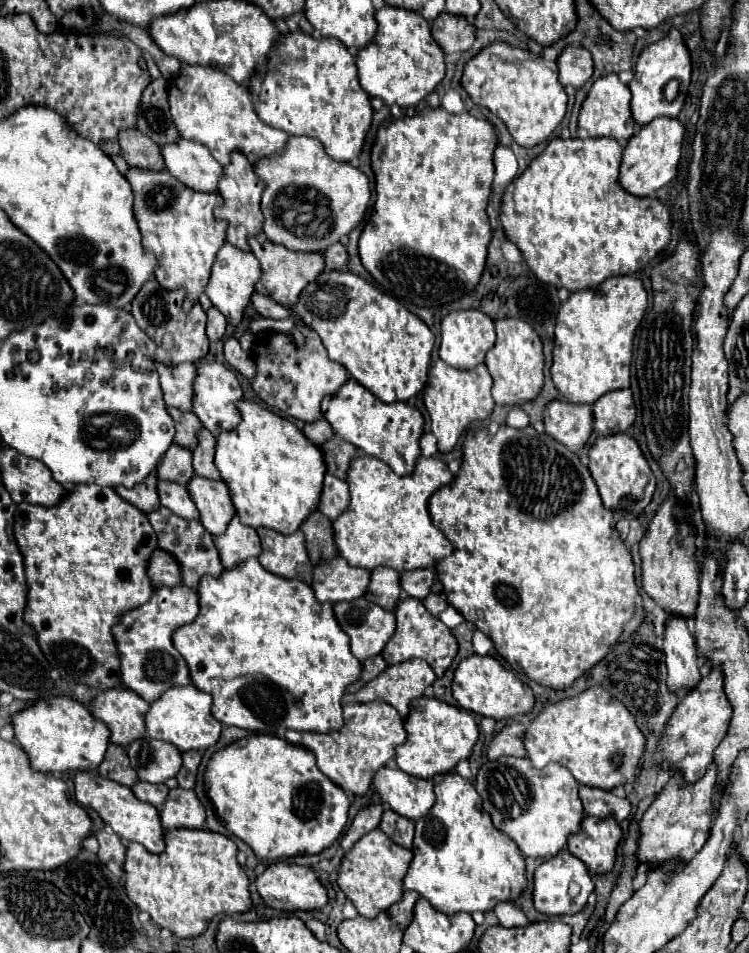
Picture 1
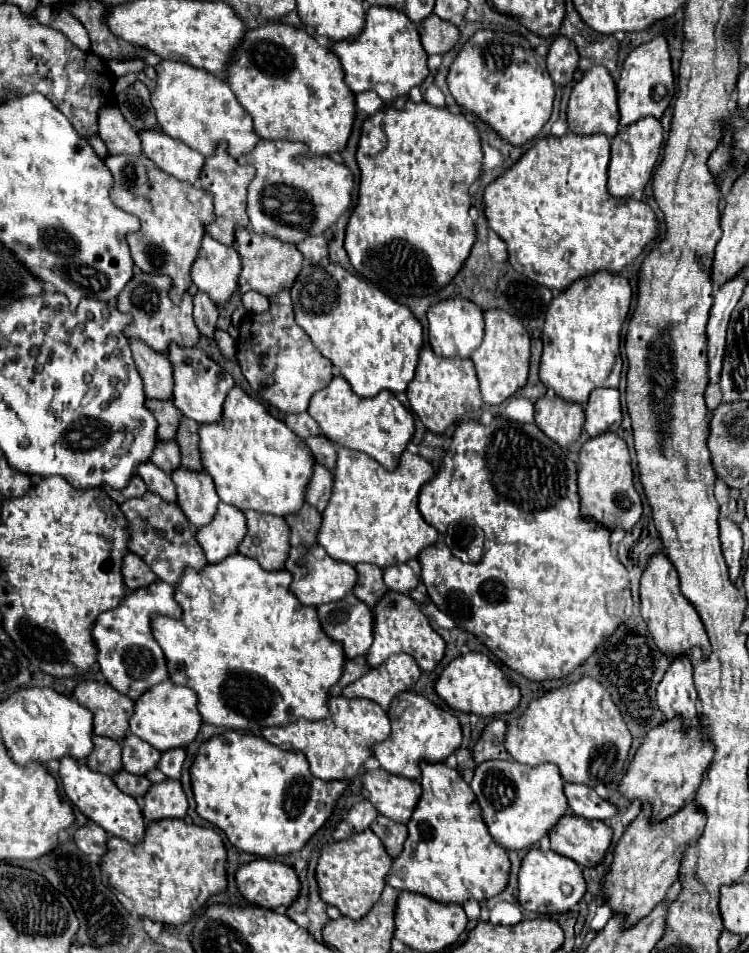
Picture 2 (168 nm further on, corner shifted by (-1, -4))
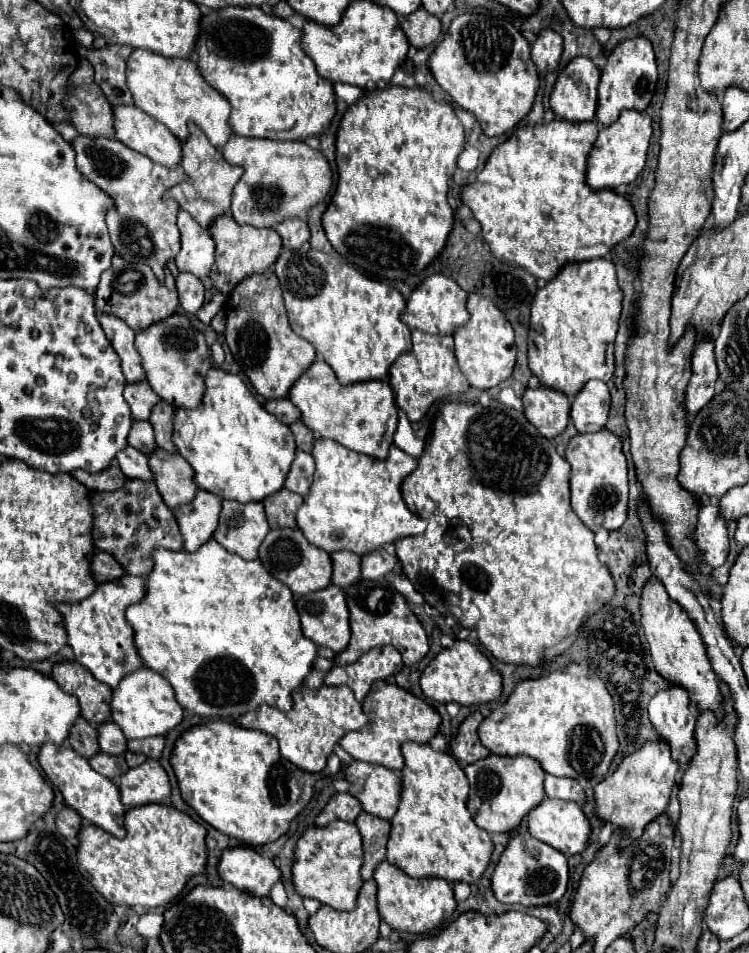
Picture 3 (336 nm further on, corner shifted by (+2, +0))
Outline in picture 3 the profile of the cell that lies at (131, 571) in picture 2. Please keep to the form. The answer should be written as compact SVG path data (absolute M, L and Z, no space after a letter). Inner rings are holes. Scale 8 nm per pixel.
M96 550L94 558L92 558L92 574L96 574L96 580L102 584L102 582L120 578L124 574L124 570L110 554Z

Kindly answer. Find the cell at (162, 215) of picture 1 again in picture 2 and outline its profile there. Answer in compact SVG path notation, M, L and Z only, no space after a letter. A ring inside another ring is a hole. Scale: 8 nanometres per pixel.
M109 154L105 164L115 176L111 198L119 208L123 208L129 214L135 214L141 222L141 230L137 234L127 234L127 242L135 264L147 274L169 276L173 284L169 296L177 306L191 286L191 266L199 254L199 246L203 244L205 228L215 218L211 194L207 194L207 190L203 190L201 186L179 182L177 178L165 174L145 156ZM141 166L145 168L143 184Z

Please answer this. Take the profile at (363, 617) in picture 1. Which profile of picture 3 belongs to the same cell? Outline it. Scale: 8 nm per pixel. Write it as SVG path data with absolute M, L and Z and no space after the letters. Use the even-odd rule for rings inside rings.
M326 586L324 590L316 590L316 594L296 594L296 610L300 614L302 634L316 642L318 646L326 646L334 652L342 652L350 640L350 624L348 624L348 608L346 596L338 586Z

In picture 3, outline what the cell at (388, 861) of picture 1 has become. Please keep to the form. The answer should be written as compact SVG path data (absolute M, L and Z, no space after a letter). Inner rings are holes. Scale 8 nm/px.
M336 820L328 826L310 826L298 838L294 848L292 864L292 884L300 896L314 898L334 910L354 910L356 896L362 886L360 880L362 866L362 840L354 824Z

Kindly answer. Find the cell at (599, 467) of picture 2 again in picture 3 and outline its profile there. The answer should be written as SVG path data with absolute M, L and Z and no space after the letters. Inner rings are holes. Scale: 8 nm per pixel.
M608 430L594 434L576 434L566 446L564 458L572 466L570 474L570 506L578 518L592 530L618 530L628 512L628 470L622 454L622 442Z

